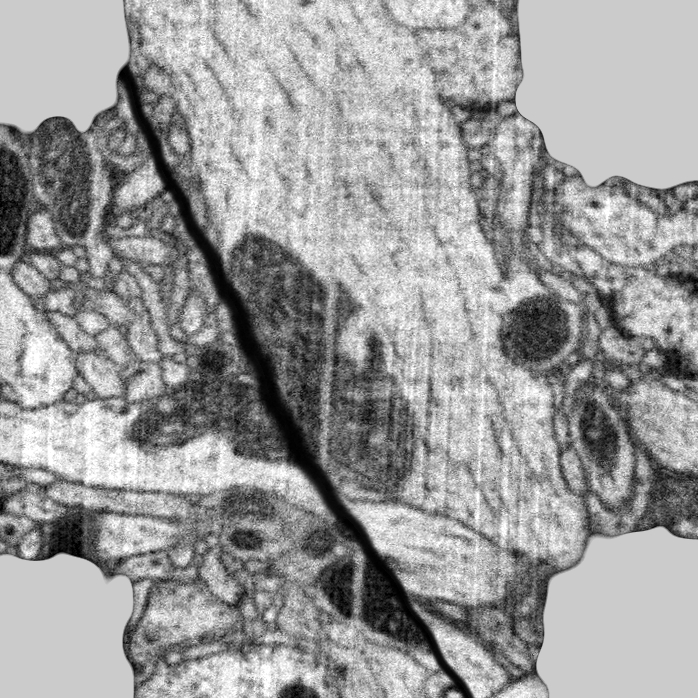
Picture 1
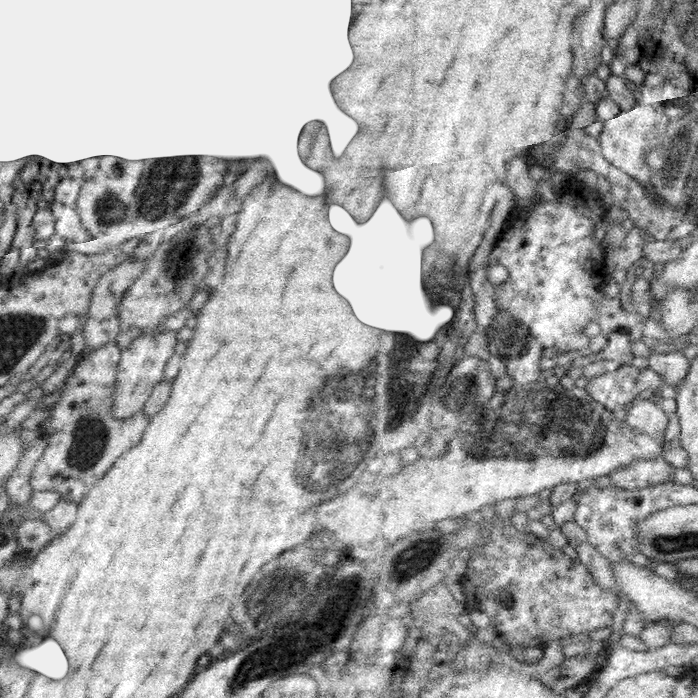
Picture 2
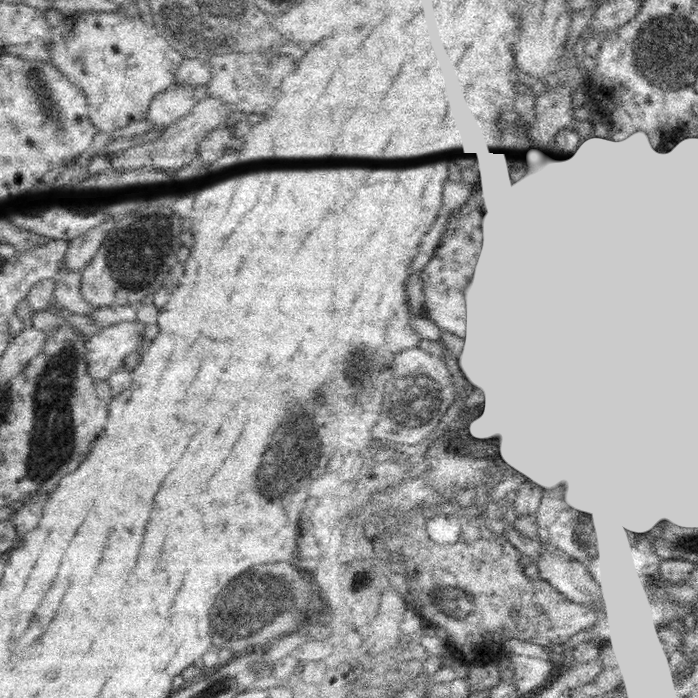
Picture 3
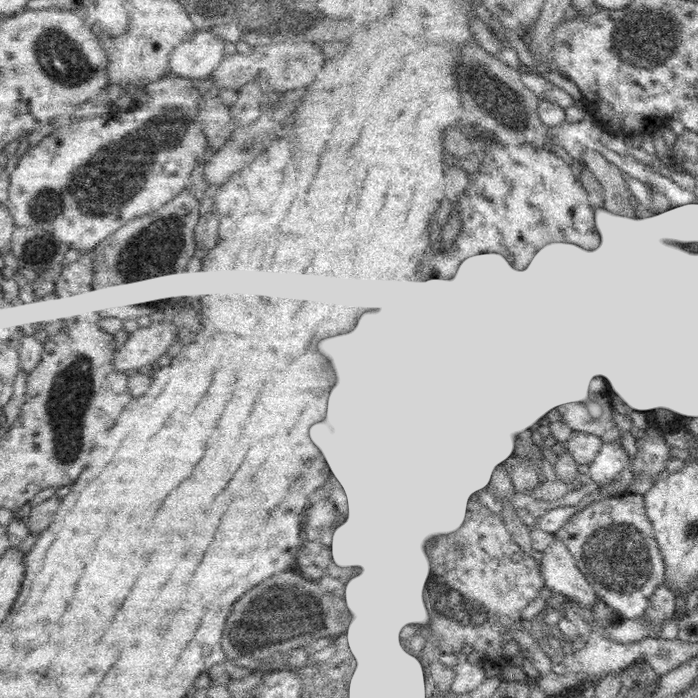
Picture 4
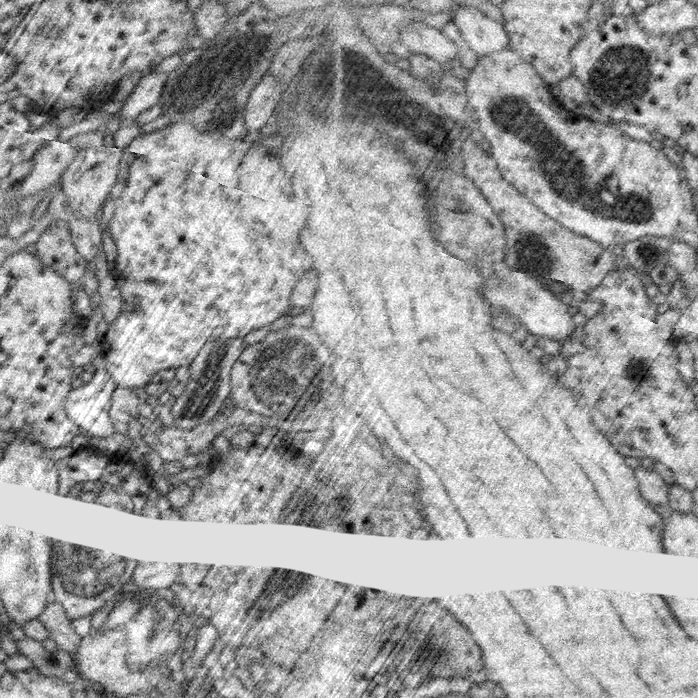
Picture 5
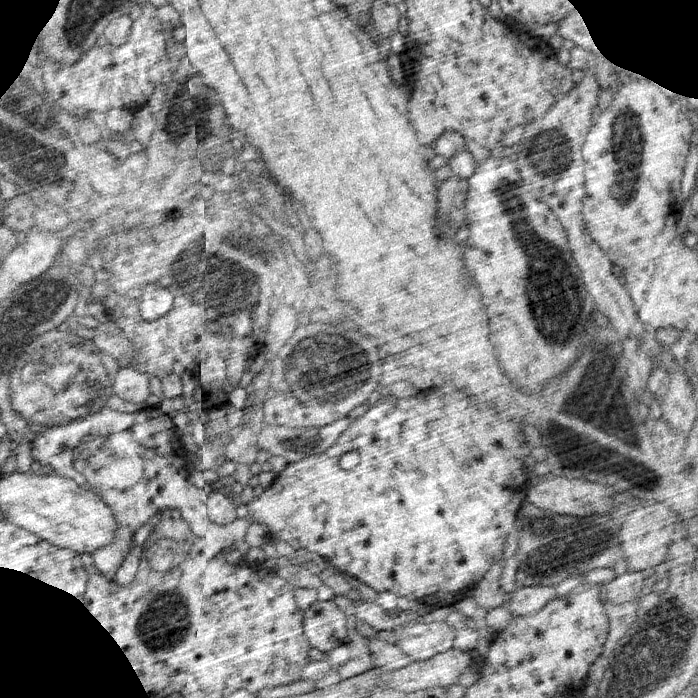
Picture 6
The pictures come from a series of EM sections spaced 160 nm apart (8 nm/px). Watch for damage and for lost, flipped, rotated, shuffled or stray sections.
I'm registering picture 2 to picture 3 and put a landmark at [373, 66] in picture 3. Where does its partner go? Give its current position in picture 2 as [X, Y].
[438, 29]

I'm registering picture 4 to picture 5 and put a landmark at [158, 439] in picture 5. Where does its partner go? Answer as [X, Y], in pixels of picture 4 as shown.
[555, 481]

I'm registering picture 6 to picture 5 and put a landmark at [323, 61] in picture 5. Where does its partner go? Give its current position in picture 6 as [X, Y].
[615, 460]

